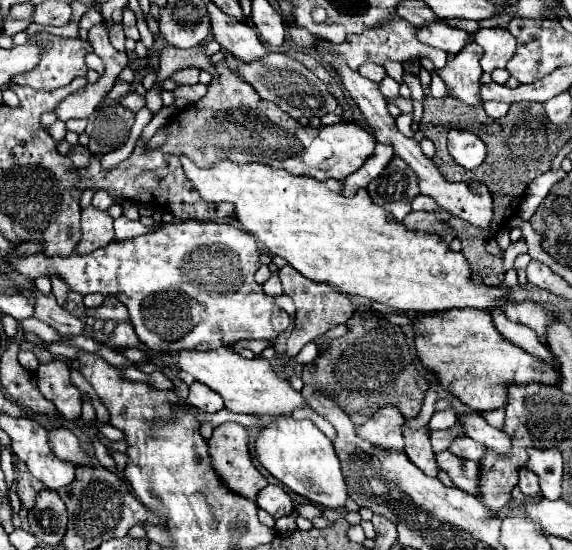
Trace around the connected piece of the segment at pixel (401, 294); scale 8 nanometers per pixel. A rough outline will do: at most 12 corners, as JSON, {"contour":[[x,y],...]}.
{"contour":[[257,162],[205,170],[203,200],[305,278],[393,310],[487,310],[509,290],[473,282],[461,252],[407,230],[365,188],[343,196]]}

